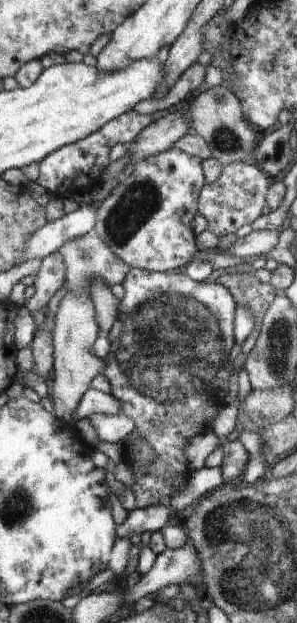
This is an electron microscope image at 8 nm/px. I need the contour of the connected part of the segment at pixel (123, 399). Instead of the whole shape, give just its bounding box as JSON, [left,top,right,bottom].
[102,268,236,509]

